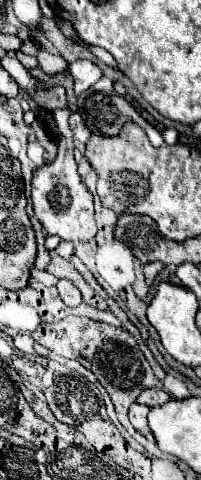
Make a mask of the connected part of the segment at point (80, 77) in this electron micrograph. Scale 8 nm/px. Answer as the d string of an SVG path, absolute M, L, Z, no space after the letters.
M79 59L79 61L71 63L69 71L75 79L75 95L81 95L83 91L87 91L91 85L95 85L103 77L101 69L89 59Z

